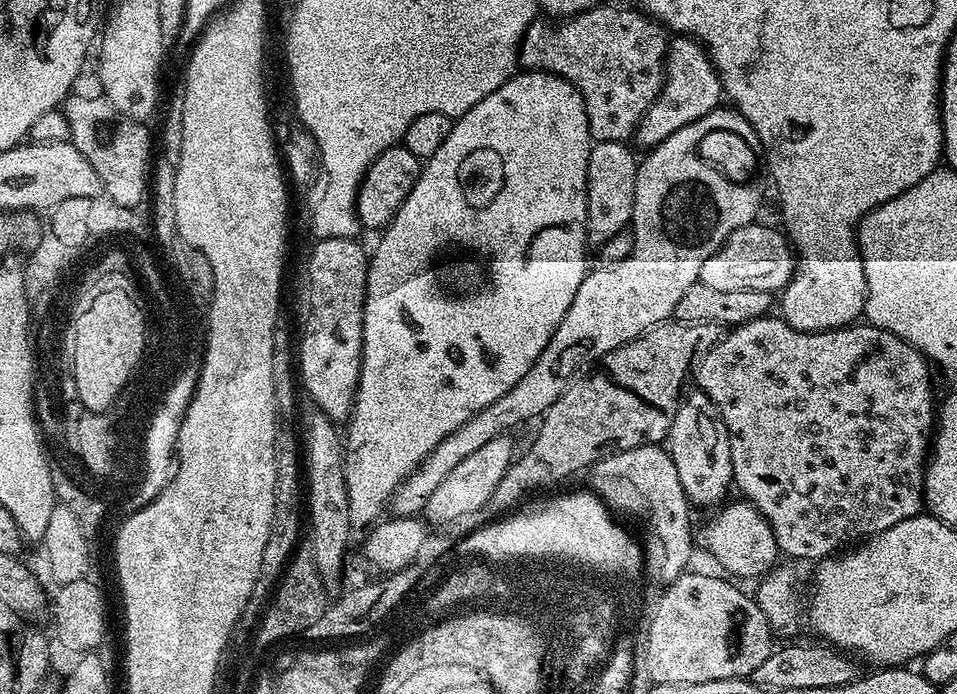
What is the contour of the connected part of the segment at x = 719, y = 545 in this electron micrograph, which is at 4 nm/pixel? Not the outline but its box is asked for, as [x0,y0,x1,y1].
[704,503,777,578]

